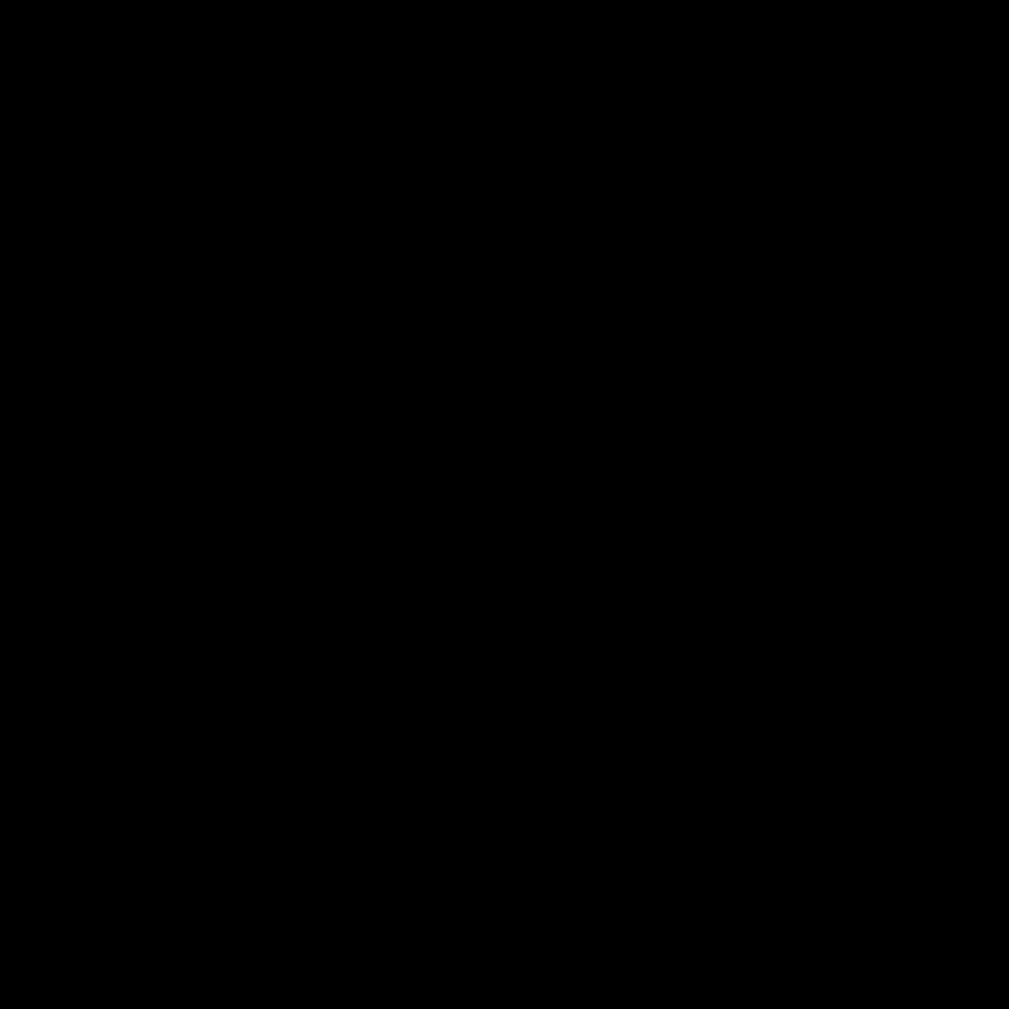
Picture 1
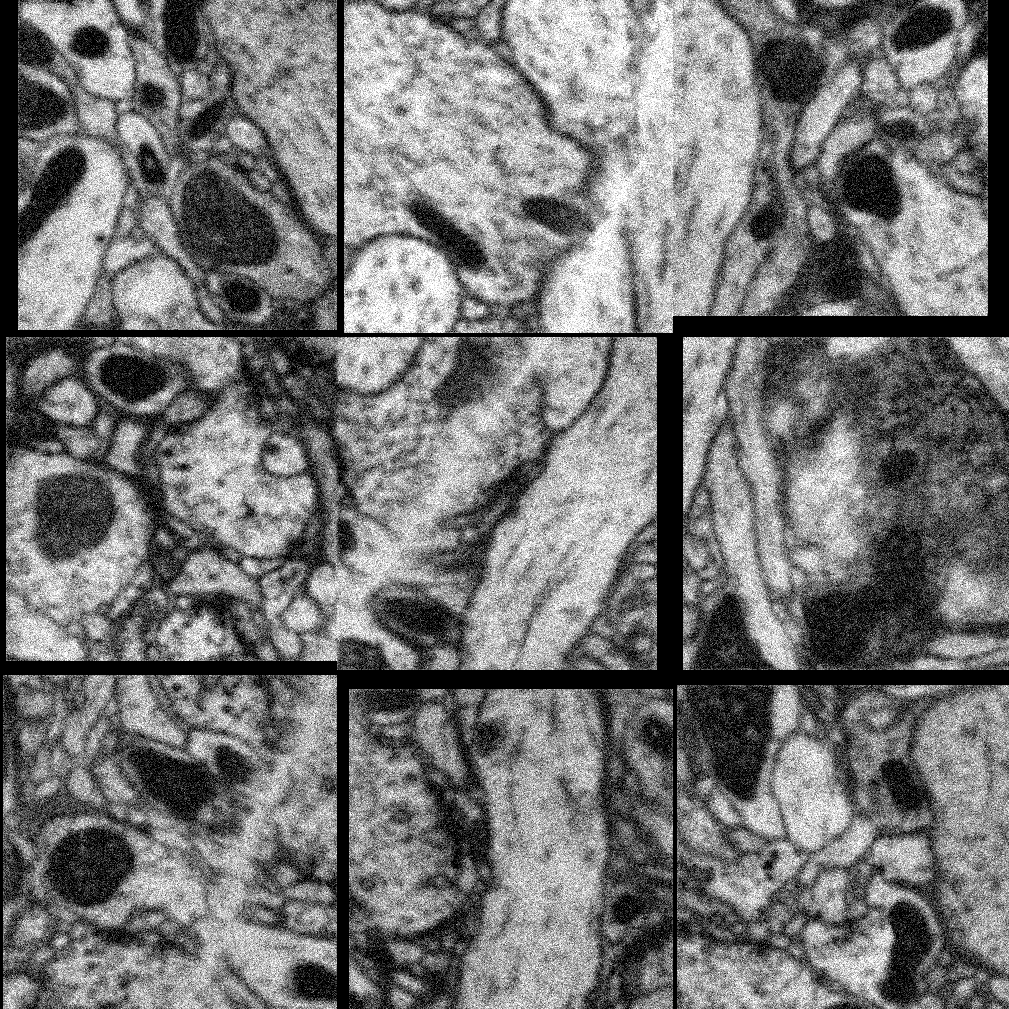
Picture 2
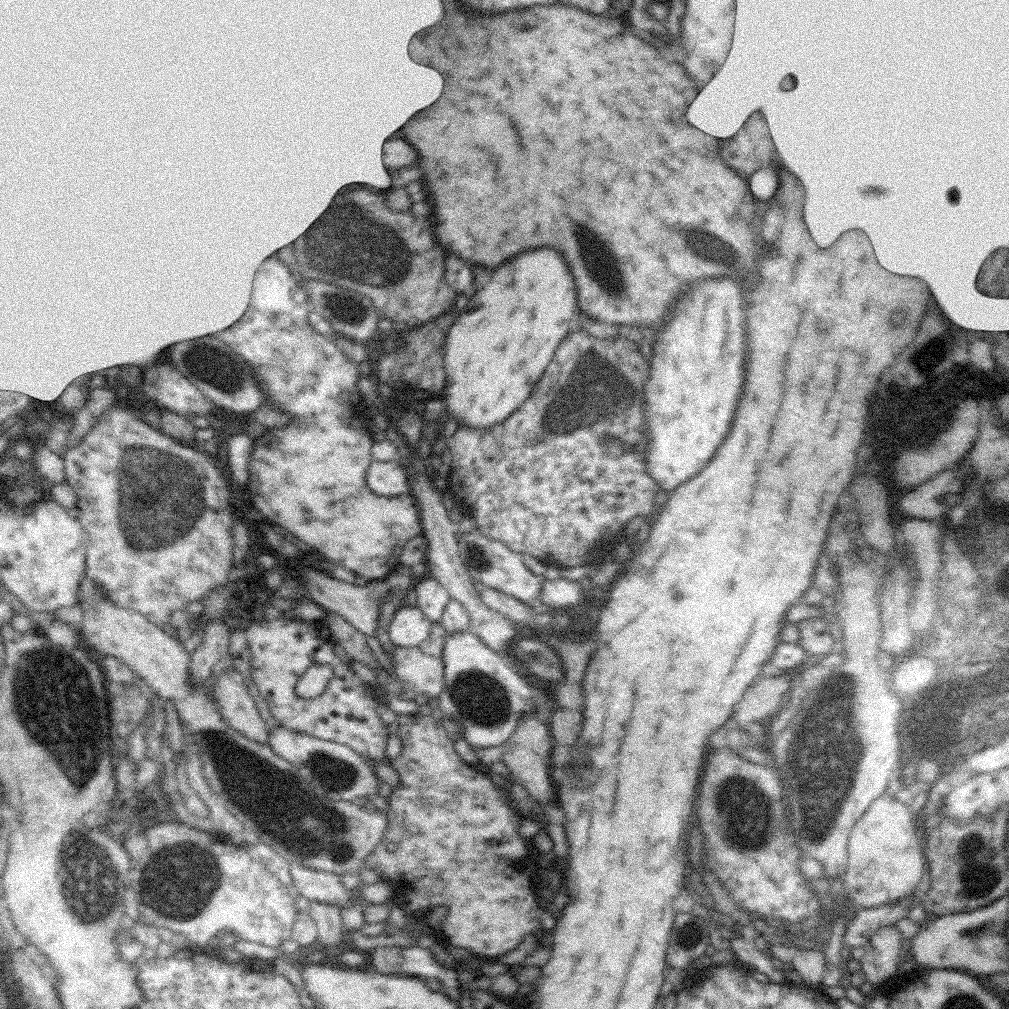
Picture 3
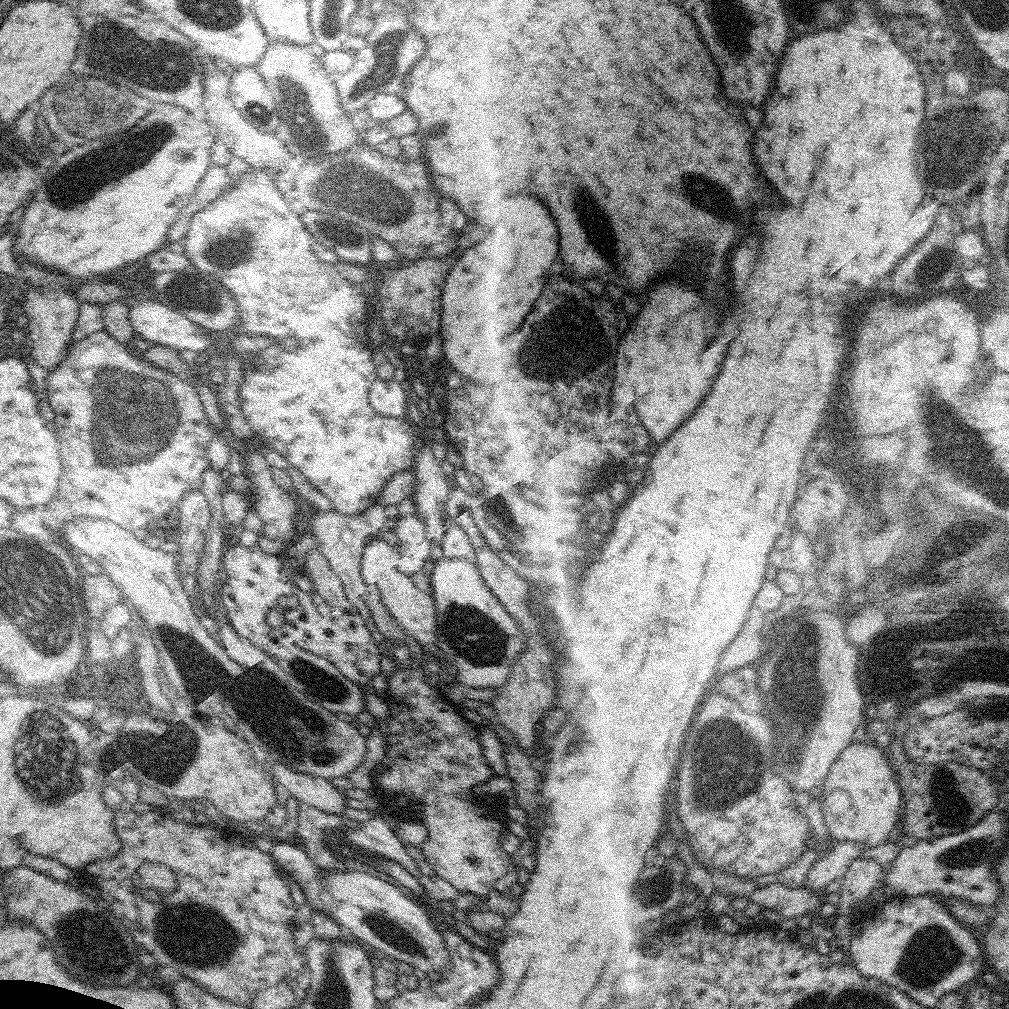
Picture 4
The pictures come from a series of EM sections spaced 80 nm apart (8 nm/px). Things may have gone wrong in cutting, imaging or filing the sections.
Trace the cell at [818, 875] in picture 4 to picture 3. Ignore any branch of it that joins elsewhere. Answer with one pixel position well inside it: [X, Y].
[859, 931]

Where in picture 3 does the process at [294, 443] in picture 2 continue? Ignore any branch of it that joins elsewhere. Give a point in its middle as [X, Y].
[392, 480]

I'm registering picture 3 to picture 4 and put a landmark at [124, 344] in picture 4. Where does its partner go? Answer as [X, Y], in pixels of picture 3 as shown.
[144, 416]

